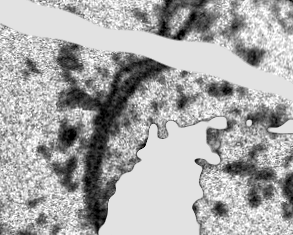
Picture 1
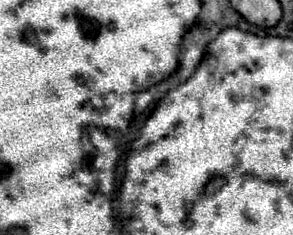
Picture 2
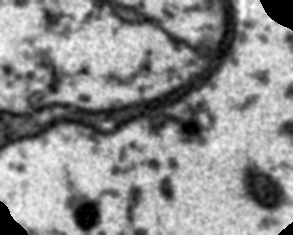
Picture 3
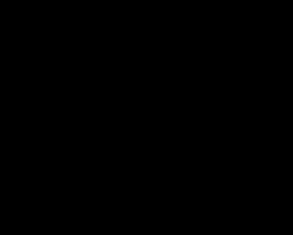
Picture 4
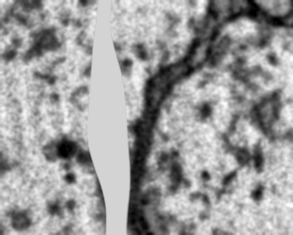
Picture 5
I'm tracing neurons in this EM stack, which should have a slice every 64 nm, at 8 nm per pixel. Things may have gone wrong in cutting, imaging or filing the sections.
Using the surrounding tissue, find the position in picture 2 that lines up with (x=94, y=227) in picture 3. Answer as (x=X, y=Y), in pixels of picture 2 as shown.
(x=78, y=21)

